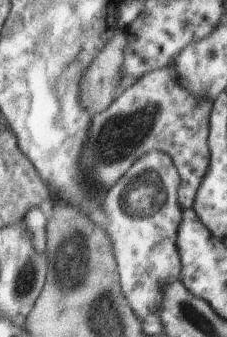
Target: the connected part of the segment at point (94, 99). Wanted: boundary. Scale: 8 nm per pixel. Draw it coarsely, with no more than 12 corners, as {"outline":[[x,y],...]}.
{"outline":[[118,29],[81,77],[90,113],[111,106],[128,37]]}

